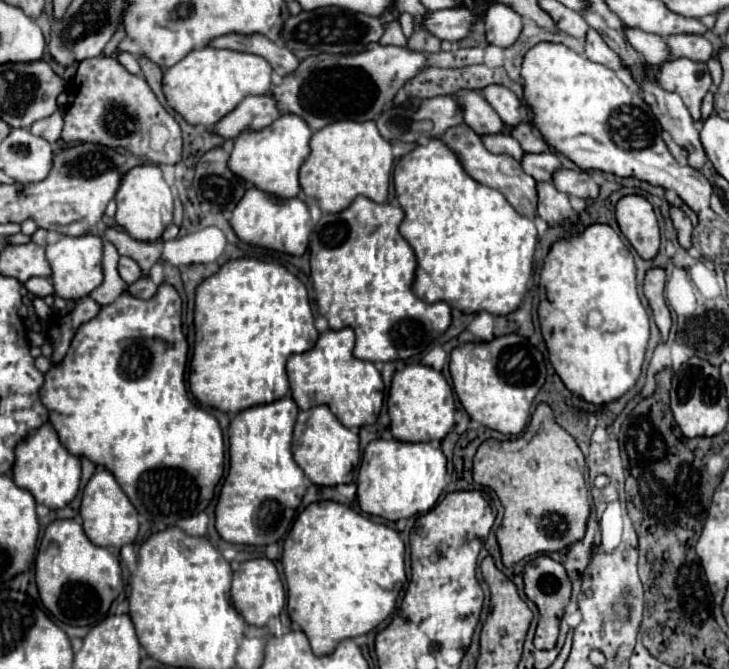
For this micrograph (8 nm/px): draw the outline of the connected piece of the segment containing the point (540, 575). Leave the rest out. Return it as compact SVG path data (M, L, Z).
M539 555L533 561L529 561L525 565L523 579L525 579L525 595L537 603L539 613L541 613L537 633L535 633L535 645L537 645L537 649L553 649L557 643L561 617L563 617L565 607L567 607L569 597L571 597L571 581L565 573L565 567L547 555Z

